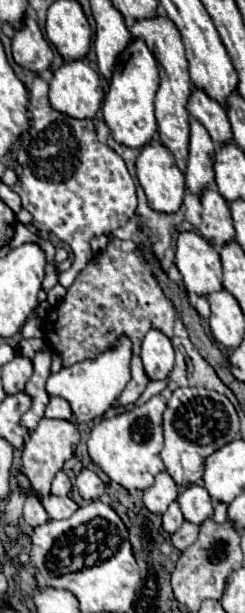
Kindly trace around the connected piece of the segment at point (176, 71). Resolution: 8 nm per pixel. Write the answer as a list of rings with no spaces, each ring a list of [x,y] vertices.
[[[151,18],[151,20],[137,20],[131,24],[131,34],[135,38],[141,38],[147,42],[149,50],[153,52],[159,74],[161,74],[161,86],[157,90],[155,98],[155,118],[159,126],[159,138],[163,146],[173,154],[177,168],[185,172],[187,166],[187,154],[189,154],[189,112],[187,112],[187,102],[189,102],[189,92],[193,90],[191,78],[189,78],[189,64],[185,58],[185,48],[181,42],[181,36],[177,32],[177,26],[169,18]]]

